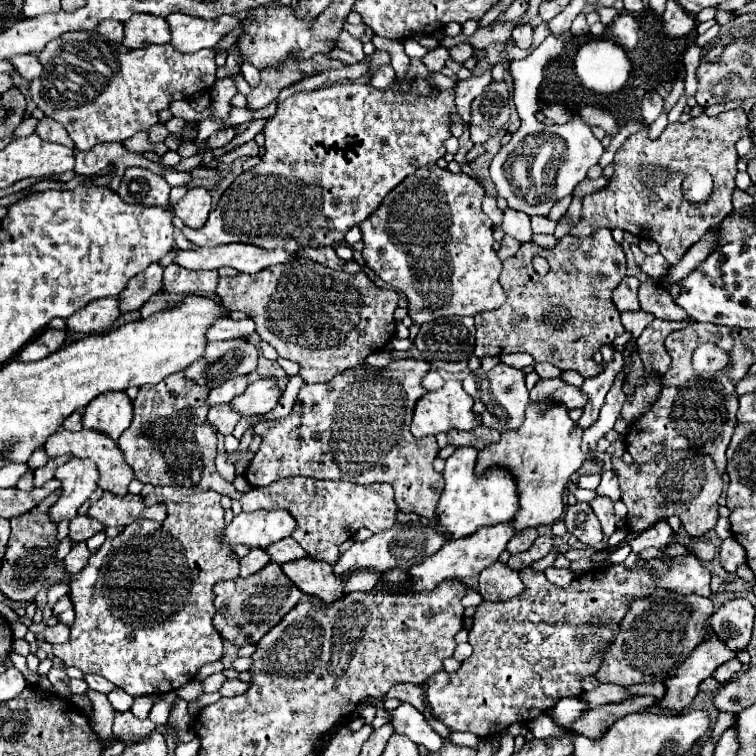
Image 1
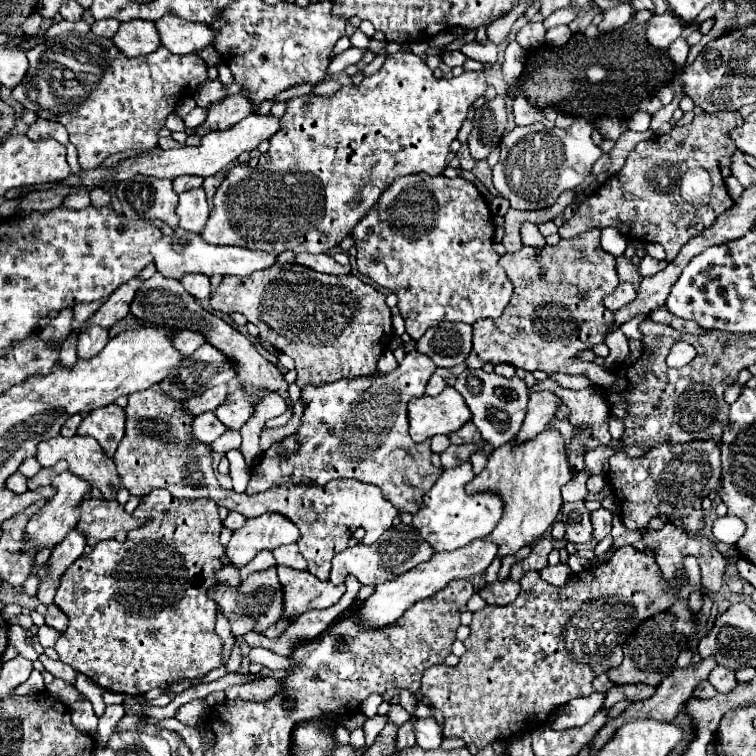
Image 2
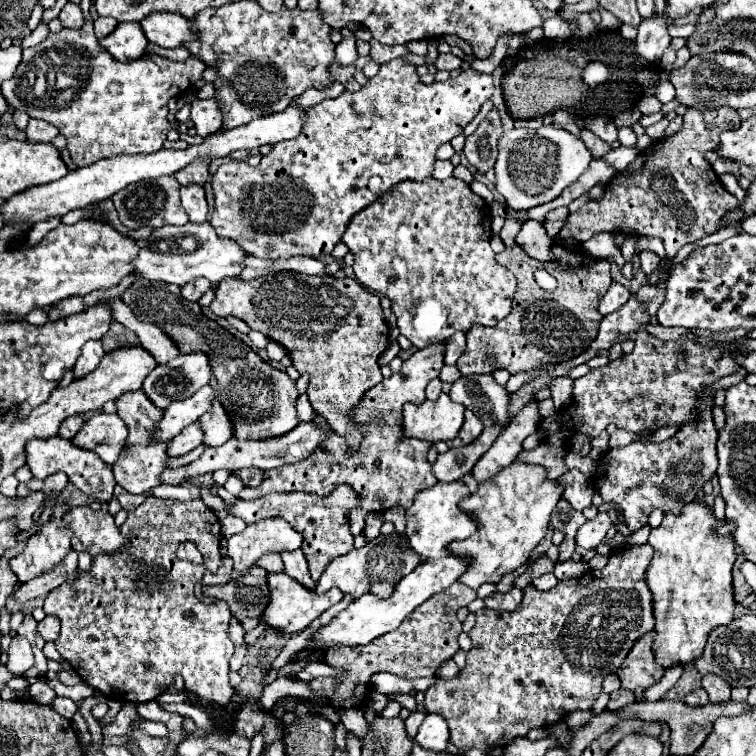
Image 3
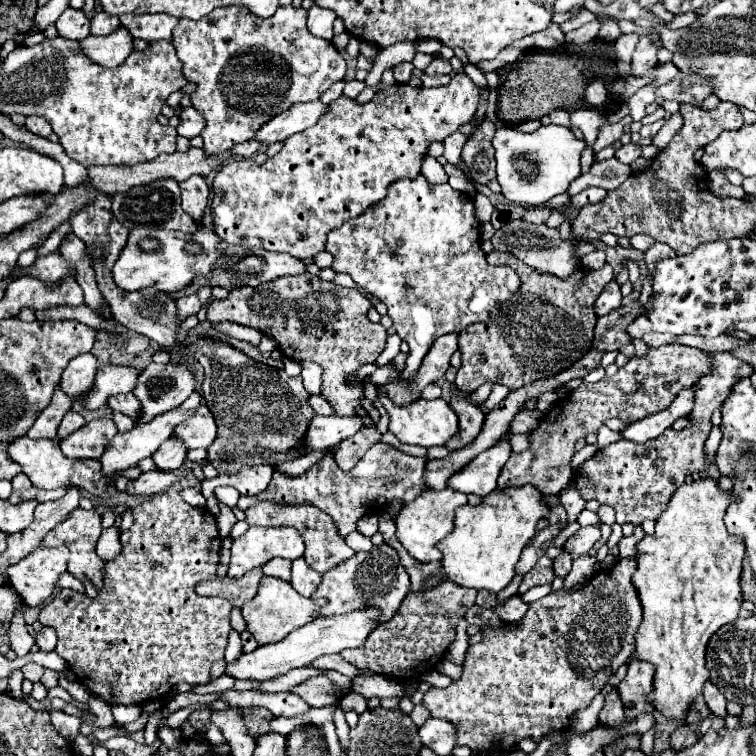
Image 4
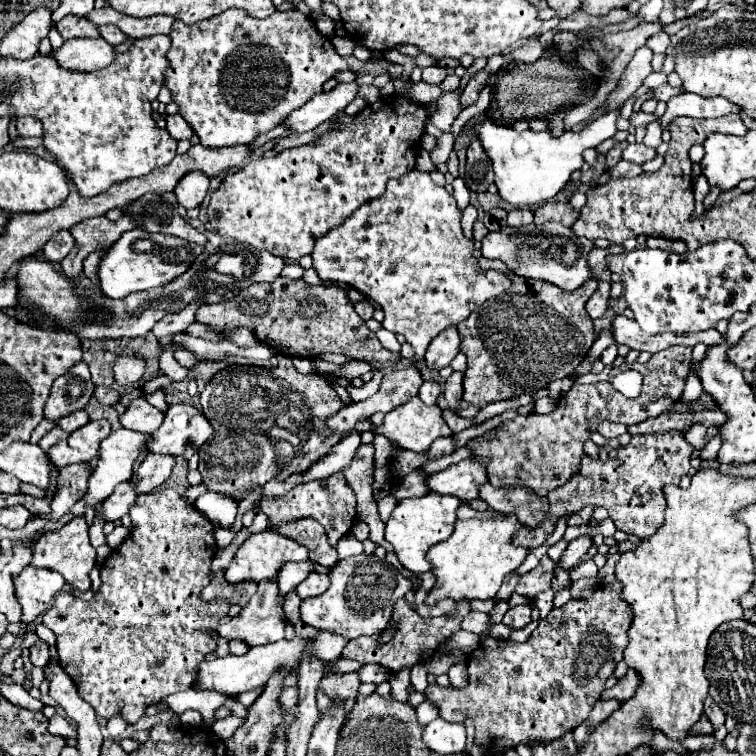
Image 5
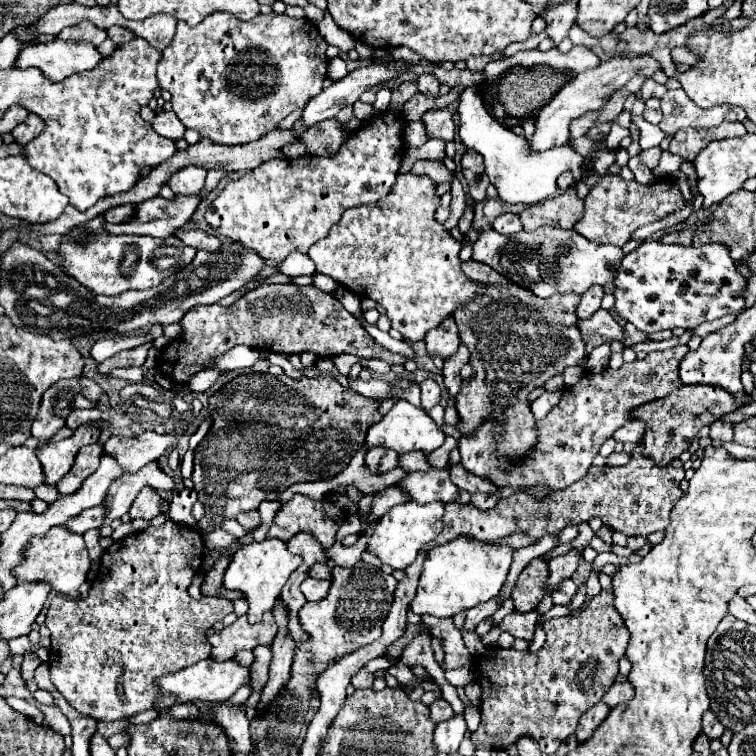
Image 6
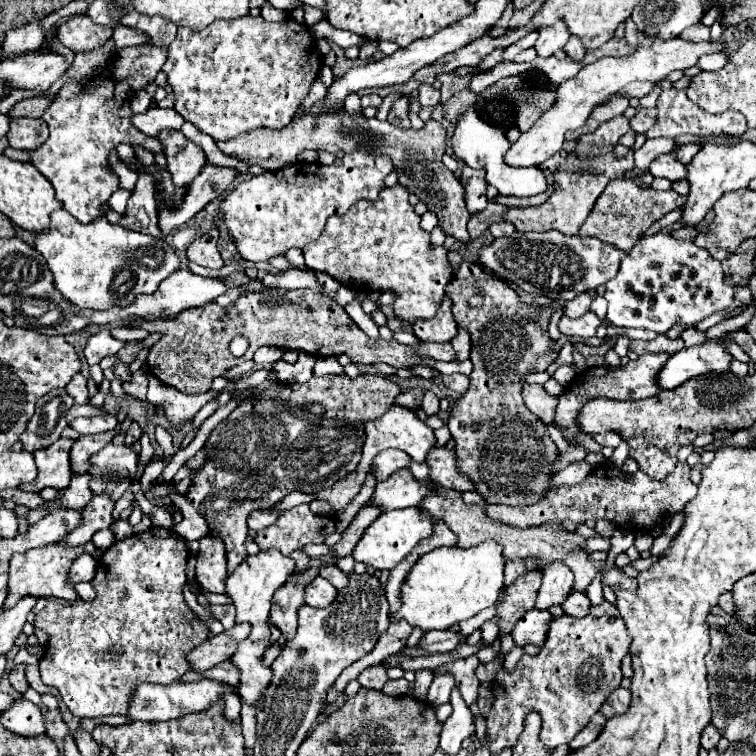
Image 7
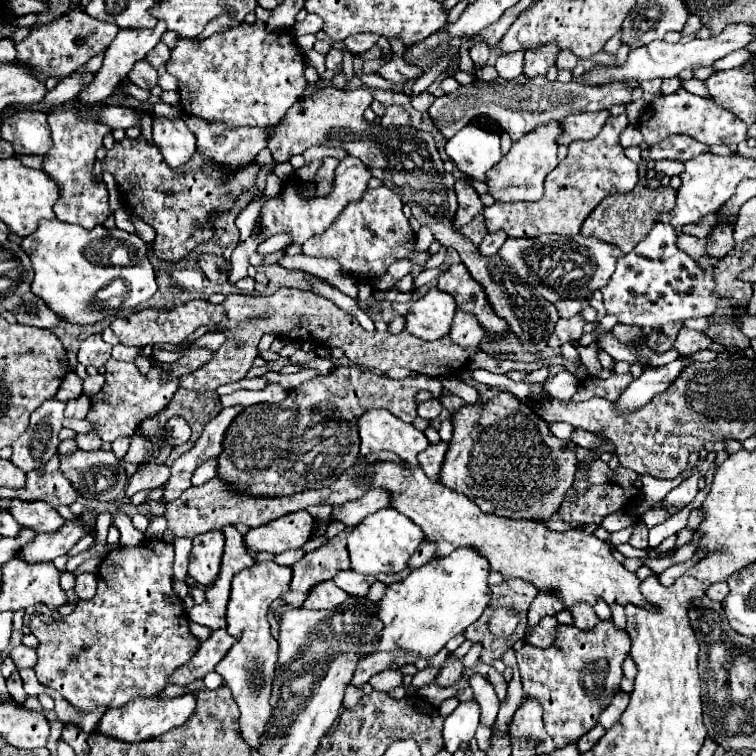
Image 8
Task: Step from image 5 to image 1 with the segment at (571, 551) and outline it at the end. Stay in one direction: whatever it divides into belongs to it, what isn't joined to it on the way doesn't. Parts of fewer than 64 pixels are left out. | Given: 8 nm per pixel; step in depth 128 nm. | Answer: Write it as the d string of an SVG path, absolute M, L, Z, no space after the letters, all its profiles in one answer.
M596 496L592 502L590 502L592 510L596 512L598 520L600 520L600 526L602 526L602 532L604 536L612 536L612 532L616 530L616 524L614 524L614 502L610 498L602 498L602 496Z

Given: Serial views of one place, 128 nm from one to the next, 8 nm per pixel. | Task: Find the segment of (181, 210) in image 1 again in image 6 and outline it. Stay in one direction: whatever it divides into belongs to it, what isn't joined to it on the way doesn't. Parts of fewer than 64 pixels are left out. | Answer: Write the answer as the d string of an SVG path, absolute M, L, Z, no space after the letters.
M180 168L180 172L174 172L168 178L168 186L174 194L196 194L204 188L206 182L206 168Z

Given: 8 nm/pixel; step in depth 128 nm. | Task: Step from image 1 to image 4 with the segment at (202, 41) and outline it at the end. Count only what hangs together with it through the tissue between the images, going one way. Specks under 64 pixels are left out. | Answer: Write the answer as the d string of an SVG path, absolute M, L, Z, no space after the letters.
M144 14L144 16L120 16L122 28L128 28L132 38L152 40L172 40L172 30L178 18L168 14Z

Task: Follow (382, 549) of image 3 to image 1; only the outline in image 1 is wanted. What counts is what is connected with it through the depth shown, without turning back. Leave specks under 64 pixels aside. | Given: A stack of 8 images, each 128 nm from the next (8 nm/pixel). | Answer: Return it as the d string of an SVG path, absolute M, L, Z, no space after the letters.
M394 524L390 530L374 534L372 538L364 540L364 542L354 542L346 552L340 554L338 562L334 564L334 574L336 576L344 576L350 570L376 570L380 574L392 570L392 568L400 568L400 570L408 570L414 564L420 564L424 558L436 554L442 544L446 542L446 538L438 532L434 532L430 526L410 526L410 524Z

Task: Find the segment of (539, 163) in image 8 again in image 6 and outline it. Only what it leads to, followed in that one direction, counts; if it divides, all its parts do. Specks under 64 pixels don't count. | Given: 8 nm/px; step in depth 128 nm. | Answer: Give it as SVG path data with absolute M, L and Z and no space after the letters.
M640 54L636 58L628 58L628 56L614 56L606 62L600 62L598 68L592 68L592 70L584 70L580 74L576 74L572 80L566 82L566 86L550 100L546 102L538 116L536 116L536 122L534 122L534 128L536 132L532 134L532 138L528 138L528 146L532 152L542 152L542 150L548 150L548 148L554 148L554 146L560 146L560 144L566 144L570 140L570 132L568 132L568 126L572 120L584 116L586 112L594 112L594 110L600 110L606 102L608 102L608 96L612 96L612 92L620 90L630 78L634 76L652 76L656 70L660 70L662 64L658 60L654 60L650 54Z

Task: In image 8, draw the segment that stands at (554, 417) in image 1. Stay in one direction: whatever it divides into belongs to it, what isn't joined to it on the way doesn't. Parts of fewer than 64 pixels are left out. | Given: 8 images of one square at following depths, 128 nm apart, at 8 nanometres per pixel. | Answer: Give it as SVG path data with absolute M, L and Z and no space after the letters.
M458 548L450 556L430 560L422 568L412 570L402 582L394 582L386 588L378 602L376 616L384 624L378 638L370 644L372 650L404 650L406 654L390 662L390 668L414 666L418 660L430 660L438 654L450 638L462 634L474 624L490 602L488 596L488 560L472 548Z

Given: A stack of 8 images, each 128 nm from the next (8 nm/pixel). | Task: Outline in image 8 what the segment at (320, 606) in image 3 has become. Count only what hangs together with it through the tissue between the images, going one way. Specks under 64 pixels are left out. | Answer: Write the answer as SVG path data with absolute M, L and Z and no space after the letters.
M224 628L214 630L210 634L210 638L200 644L200 650L172 674L172 680L168 684L188 686L190 682L204 678L226 656L226 652L230 650L230 646L234 642L236 642L236 638L232 638Z

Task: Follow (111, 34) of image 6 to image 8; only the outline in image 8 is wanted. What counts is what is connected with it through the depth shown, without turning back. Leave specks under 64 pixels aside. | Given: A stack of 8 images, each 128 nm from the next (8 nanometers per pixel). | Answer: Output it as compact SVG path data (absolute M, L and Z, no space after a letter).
M158 22L156 28L152 30L120 30L116 40L110 44L110 48L104 52L104 64L100 68L100 72L94 78L94 84L90 88L86 88L84 92L80 92L80 100L86 100L88 104L98 104L102 100L106 100L114 88L128 76L128 72L132 70L134 62L144 60L146 54L160 42L160 36L166 32L166 24Z

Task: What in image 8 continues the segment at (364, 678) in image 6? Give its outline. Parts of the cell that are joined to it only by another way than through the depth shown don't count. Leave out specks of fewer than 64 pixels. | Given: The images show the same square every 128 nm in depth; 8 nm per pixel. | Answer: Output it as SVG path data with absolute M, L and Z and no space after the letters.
M384 670L384 672L378 672L376 676L370 678L370 684L374 690L382 690L382 692L390 692L394 690L396 686L402 686L402 672L398 670Z

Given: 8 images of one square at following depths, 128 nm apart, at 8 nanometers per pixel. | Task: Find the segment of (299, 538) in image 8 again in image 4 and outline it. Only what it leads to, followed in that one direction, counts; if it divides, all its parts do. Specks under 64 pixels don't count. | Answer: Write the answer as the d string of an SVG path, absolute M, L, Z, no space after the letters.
M382 442L374 444L350 472L342 472L336 466L334 458L328 454L318 464L314 464L304 476L290 478L286 474L274 472L268 488L264 492L260 492L258 496L240 496L238 508L248 510L248 508L256 506L258 502L276 502L276 504L284 504L284 506L286 504L290 504L290 506L312 504L334 520L340 536L346 536L356 530L356 522L362 516L376 514L378 508L386 506L388 502L392 502L392 500L400 500L404 504L412 502L424 490L424 482L422 482L424 464L426 464L424 458L414 458L414 456L402 454L400 450L396 450L388 444L382 444Z

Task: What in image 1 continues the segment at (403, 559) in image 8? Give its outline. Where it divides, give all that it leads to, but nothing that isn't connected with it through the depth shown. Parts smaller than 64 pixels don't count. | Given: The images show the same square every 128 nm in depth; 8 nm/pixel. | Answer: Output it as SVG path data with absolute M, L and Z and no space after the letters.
M472 447L456 448L456 452L446 460L446 466L444 466L444 490L440 494L440 500L438 500L438 506L436 506L436 524L434 524L434 530L440 532L440 534L448 534L450 540L458 540L458 538L464 538L464 536L472 536L474 532L478 532L480 528L486 528L486 526L496 526L496 524L502 524L502 522L510 522L514 518L514 514L518 512L518 496L516 496L516 482L512 478L512 474L504 468L490 468L484 476L476 478L474 476L474 468L476 466L478 457L478 451Z

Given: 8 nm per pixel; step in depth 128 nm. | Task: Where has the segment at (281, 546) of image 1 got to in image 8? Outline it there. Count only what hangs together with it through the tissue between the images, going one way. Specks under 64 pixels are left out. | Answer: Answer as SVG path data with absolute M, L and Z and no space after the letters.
M332 580L330 582L320 582L308 594L308 598L304 602L304 608L332 610L332 608L340 606L346 598L348 598L348 594L344 590L340 590Z

